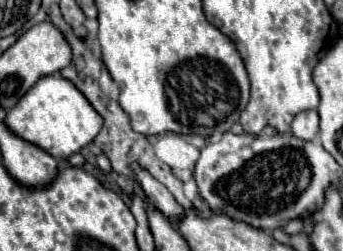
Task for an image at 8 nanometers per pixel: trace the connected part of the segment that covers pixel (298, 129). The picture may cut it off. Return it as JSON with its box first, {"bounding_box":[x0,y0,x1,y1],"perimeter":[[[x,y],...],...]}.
{"bounding_box":[293,109,319,141],"perimeter":[[[307,109],[295,115],[293,119],[293,135],[305,141],[311,141],[319,133],[319,115],[315,109]]]}

